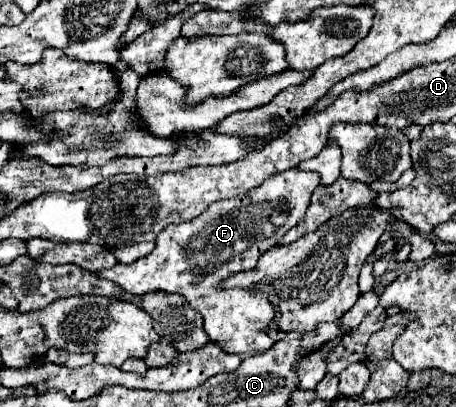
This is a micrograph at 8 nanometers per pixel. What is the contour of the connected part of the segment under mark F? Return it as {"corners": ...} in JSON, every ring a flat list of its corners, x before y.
{"corners":[[288,169,272,175,268,183,238,195,236,199,212,203,200,217,166,227,150,255,130,265,116,263,110,269,110,281,120,285,130,295,150,291,174,291,192,301,192,307,202,313,204,329,210,341,220,343,224,351,238,355,254,355,268,351,274,341,268,335,274,319,274,307,258,287,222,289,222,281,238,271,256,267,262,253,272,249,288,229,292,229,306,213,312,191,320,185,320,175,300,169]]}

